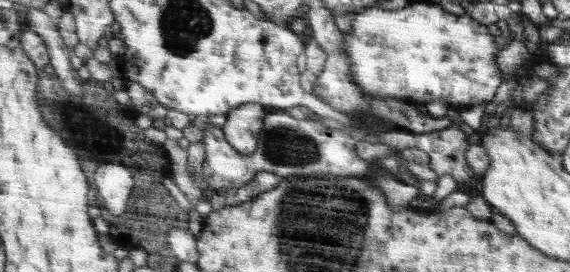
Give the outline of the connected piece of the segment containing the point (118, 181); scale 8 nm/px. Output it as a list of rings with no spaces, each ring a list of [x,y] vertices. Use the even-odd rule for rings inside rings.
[[[110,162],[98,166],[98,174],[94,174],[94,189],[100,194],[104,208],[114,216],[124,214],[126,206],[131,200],[134,181],[126,166],[118,162]]]

